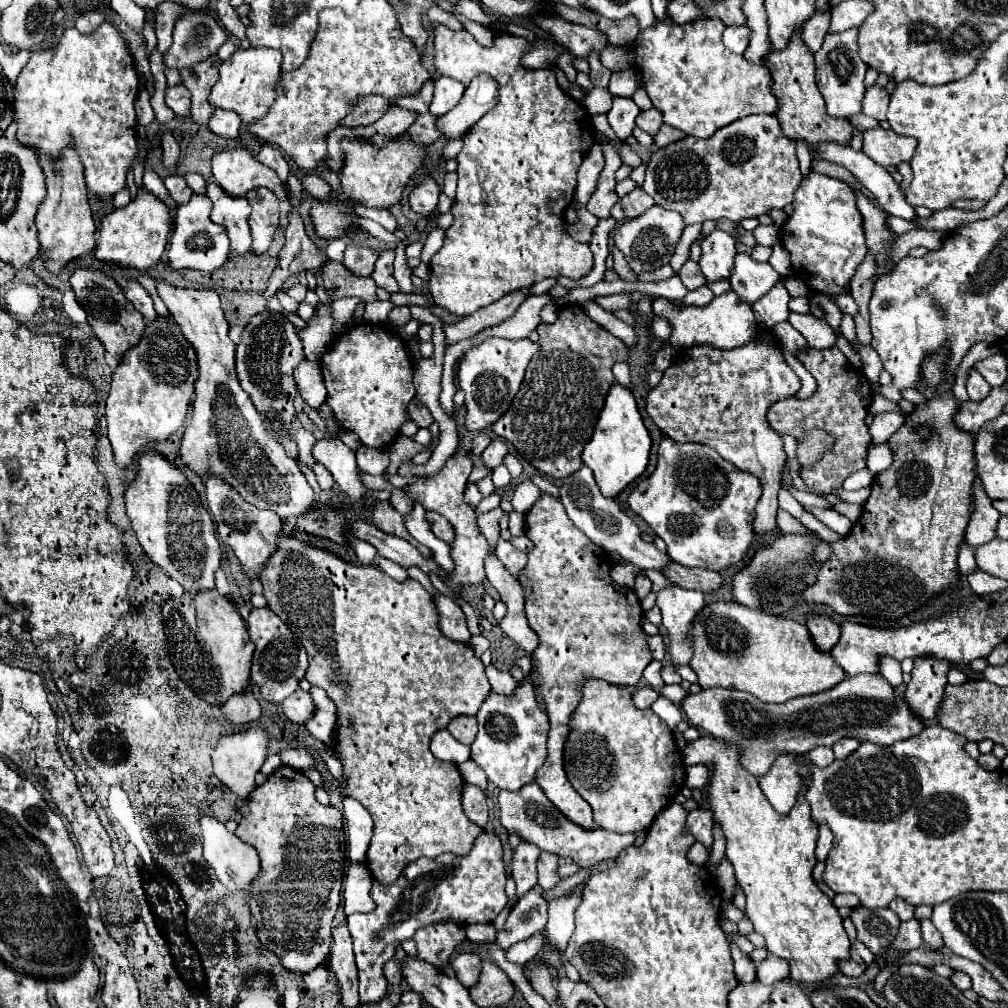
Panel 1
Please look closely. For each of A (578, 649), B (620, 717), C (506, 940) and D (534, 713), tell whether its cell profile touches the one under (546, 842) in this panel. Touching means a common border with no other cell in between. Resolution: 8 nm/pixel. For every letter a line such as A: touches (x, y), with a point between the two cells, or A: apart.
A: touches (559, 809)
B: touches (615, 832)
C: touches (544, 898)
D: touches (518, 788)

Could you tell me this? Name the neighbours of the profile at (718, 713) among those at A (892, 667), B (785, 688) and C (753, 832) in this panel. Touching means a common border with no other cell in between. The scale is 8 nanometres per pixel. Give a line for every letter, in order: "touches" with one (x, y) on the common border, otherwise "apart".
A: touches (886, 680)
B: touches (770, 702)
C: touches (742, 752)

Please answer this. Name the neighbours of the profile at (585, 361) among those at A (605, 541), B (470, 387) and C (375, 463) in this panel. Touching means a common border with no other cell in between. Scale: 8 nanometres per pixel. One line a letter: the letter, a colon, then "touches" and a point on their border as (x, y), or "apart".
A: touches (572, 472)
B: touches (519, 386)
C: apart

